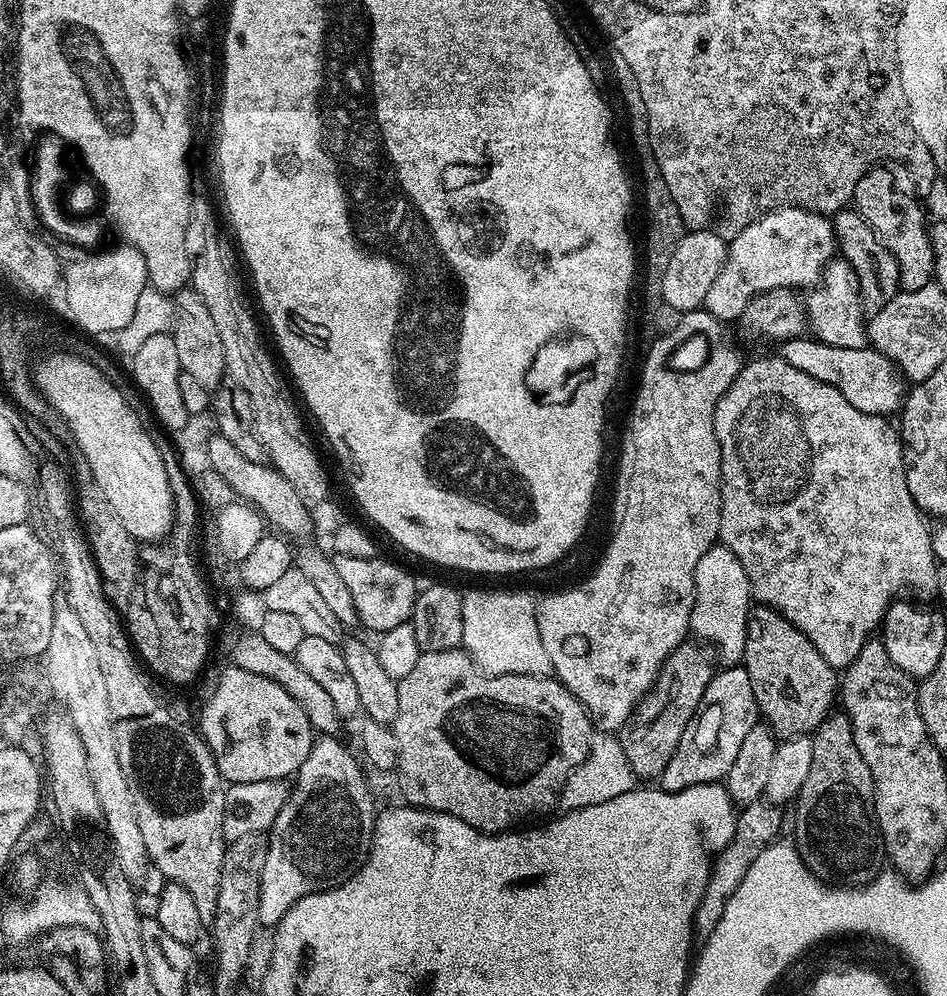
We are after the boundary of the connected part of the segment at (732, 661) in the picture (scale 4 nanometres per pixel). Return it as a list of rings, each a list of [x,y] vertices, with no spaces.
[[[719,542],[713,544],[710,550],[706,550],[706,554],[702,554],[698,562],[691,635],[709,645],[717,644],[725,665],[739,665],[744,658],[748,613],[753,604],[752,587],[746,578],[746,570],[742,562],[738,562],[734,550]]]

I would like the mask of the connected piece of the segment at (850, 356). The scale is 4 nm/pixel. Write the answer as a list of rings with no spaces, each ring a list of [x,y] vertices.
[[[797,338],[785,340],[779,345],[778,352],[783,360],[790,362],[790,366],[834,386],[834,390],[838,390],[850,406],[866,414],[888,418],[891,412],[896,414],[901,411],[906,399],[906,381],[900,369],[871,346],[846,350],[846,346],[830,346],[815,338]]]

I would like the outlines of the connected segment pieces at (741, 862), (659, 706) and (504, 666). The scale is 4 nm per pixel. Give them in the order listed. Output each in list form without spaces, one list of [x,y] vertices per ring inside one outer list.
[[[761,798],[739,809],[734,825],[736,833],[733,834],[732,841],[721,850],[716,865],[711,866],[708,885],[702,896],[699,910],[696,912],[695,931],[699,935],[701,932],[701,937],[707,938],[716,929],[722,918],[722,912],[726,910],[728,900],[742,882],[742,878],[746,878],[746,870],[750,870],[754,858],[758,858],[758,854],[762,854],[762,850],[781,835],[780,827],[784,824],[784,816],[775,807],[779,808],[775,803]]]
[[[692,638],[679,644],[666,658],[654,686],[644,695],[623,729],[626,758],[630,758],[630,766],[641,781],[655,781],[664,773],[670,758],[674,758],[674,750],[678,750],[678,742],[682,742],[686,726],[700,708],[706,686],[714,675],[712,656],[707,650],[703,643]]]
[[[472,588],[462,595],[462,645],[476,667],[489,676],[530,674],[547,676],[552,672],[550,654],[542,644],[536,621],[538,604],[524,592],[487,592]]]

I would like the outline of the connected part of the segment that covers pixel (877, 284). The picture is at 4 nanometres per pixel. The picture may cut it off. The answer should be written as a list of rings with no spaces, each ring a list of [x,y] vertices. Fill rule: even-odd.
[[[851,207],[841,208],[831,217],[831,221],[832,228],[836,232],[839,255],[850,261],[852,269],[858,274],[862,310],[865,317],[870,318],[874,314],[878,314],[878,310],[882,310],[882,306],[886,306],[886,302],[890,302],[890,298],[894,298],[897,292],[901,291],[898,262],[894,258],[894,254],[890,254],[890,250],[886,250],[886,246],[882,246],[882,242],[878,242],[871,226],[861,218],[859,212]]]

